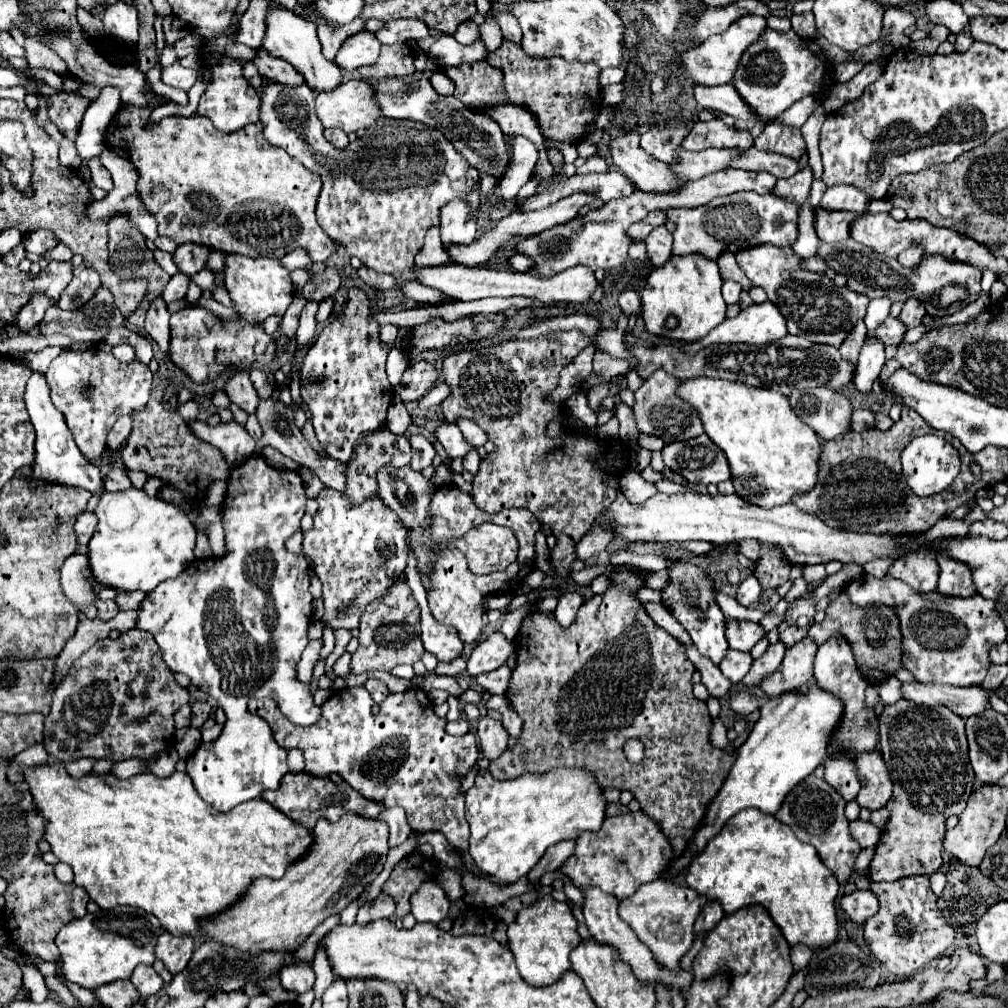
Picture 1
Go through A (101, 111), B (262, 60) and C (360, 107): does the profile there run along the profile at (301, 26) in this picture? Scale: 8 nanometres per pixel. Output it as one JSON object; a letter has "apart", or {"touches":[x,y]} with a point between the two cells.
{"A":"apart","B":{"touches":[288,63]},"C":{"touches":[329,91]}}

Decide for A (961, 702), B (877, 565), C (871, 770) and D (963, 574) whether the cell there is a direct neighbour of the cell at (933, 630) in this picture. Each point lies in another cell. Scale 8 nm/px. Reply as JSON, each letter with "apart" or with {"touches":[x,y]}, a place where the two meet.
{"A":{"touches":[947,684]},"B":{"touches":[874,575]},"C":"apart","D":{"touches":[955,596]}}

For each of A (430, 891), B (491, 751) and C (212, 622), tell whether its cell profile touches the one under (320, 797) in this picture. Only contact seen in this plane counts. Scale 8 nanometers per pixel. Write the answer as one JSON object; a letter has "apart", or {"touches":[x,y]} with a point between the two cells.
{"A":"apart","B":"apart","C":{"touches":[278,784]}}

